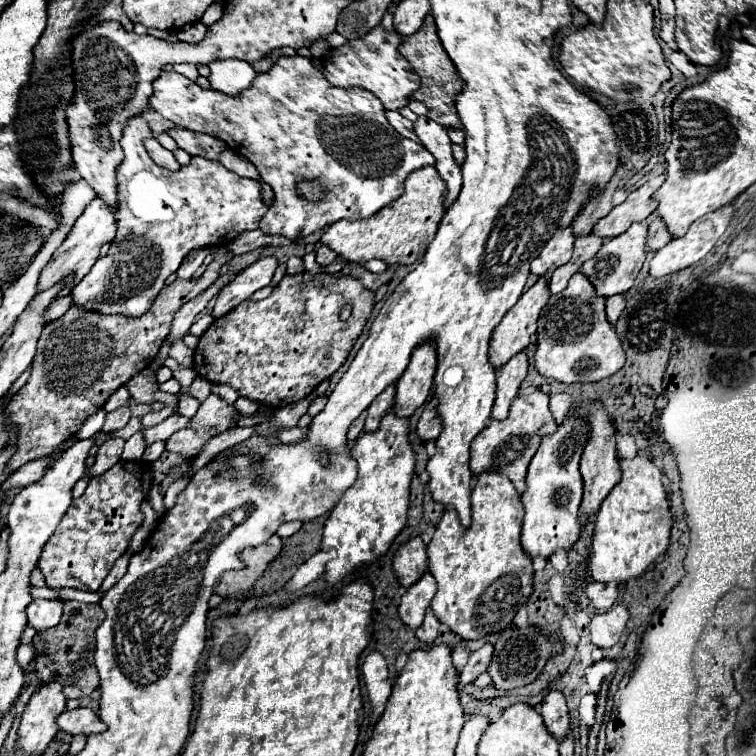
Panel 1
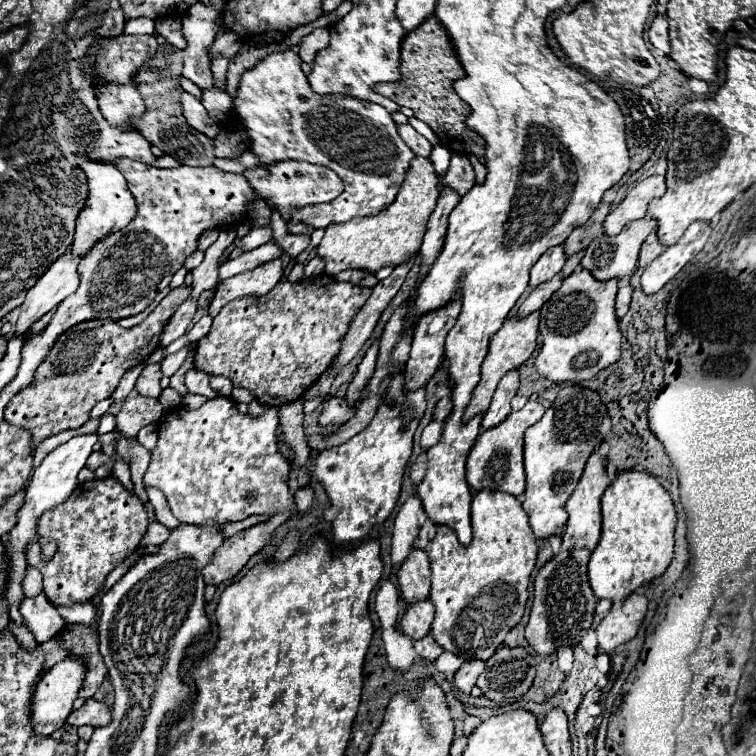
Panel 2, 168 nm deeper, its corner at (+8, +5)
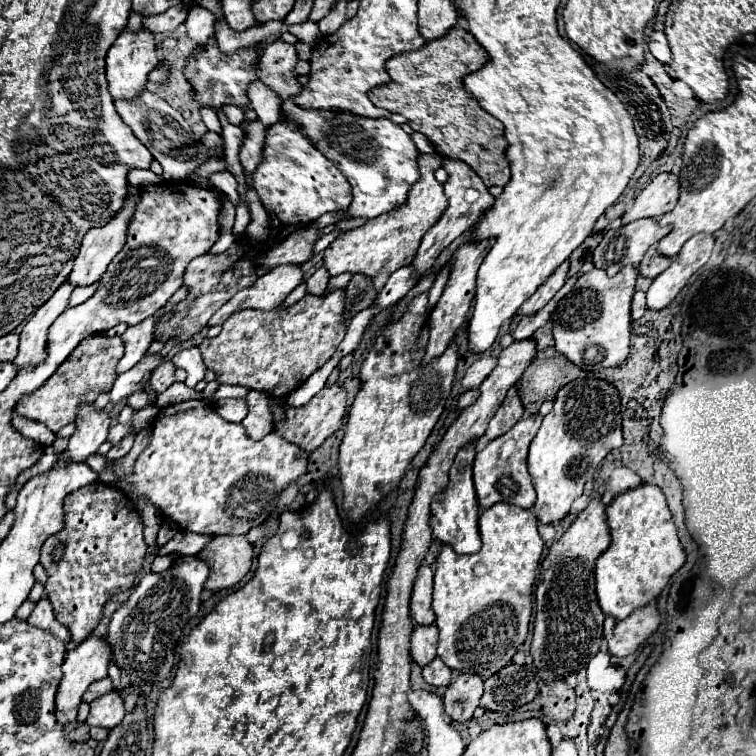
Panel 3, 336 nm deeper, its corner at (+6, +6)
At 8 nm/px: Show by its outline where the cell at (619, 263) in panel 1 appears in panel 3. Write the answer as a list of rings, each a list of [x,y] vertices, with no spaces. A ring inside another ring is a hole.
[[[642,218],[620,228],[608,228],[592,254],[592,262],[596,268],[614,276],[628,264],[638,266],[646,250],[662,240],[666,232],[670,232],[670,226],[658,226],[654,218]]]

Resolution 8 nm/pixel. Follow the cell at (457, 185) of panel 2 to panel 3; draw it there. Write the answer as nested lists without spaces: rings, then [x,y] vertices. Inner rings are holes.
[[[442,158],[442,168],[448,172],[448,180],[444,182],[444,194],[448,198],[448,208],[446,212],[442,214],[442,218],[436,222],[436,226],[432,226],[424,238],[422,238],[422,244],[416,252],[416,258],[412,262],[412,268],[414,272],[418,274],[418,278],[428,270],[432,268],[436,256],[454,240],[458,238],[462,232],[466,232],[476,220],[478,220],[478,214],[482,214],[482,210],[486,206],[490,206],[490,202],[494,202],[494,196],[488,192],[486,184],[478,178],[478,174],[474,174],[474,170],[466,164],[466,162],[460,162],[460,160],[450,160],[450,158]]]

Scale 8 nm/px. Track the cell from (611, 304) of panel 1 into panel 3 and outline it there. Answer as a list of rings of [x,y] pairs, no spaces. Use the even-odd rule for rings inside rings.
[[[636,290],[634,296],[632,296],[632,318],[634,320],[638,320],[644,314],[644,310],[646,310],[646,298],[644,296],[646,294],[642,290]]]

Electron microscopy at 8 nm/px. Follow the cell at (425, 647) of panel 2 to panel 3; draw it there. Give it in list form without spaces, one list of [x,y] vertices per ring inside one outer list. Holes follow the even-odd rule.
[[[434,658],[430,664],[422,668],[422,676],[432,686],[448,686],[452,678],[452,670],[442,662],[442,658]]]

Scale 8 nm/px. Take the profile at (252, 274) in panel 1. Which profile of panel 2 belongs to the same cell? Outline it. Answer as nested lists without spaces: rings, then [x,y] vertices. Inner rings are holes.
[[[276,259],[276,261],[256,267],[252,271],[246,271],[246,273],[240,273],[236,277],[222,281],[216,287],[214,299],[210,301],[210,307],[208,307],[210,317],[220,313],[220,309],[226,303],[230,303],[232,299],[268,295],[268,291],[272,291],[272,287],[276,287],[276,283],[280,283],[282,277],[284,277],[284,265],[280,259]]]

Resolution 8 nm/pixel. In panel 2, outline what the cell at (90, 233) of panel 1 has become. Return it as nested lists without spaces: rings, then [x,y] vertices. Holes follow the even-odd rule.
[[[62,255],[40,279],[38,283],[26,293],[26,301],[20,307],[20,317],[16,323],[14,335],[28,337],[32,325],[42,319],[48,311],[52,311],[56,305],[60,305],[70,293],[78,287],[78,273],[76,273],[78,261],[70,255]]]

